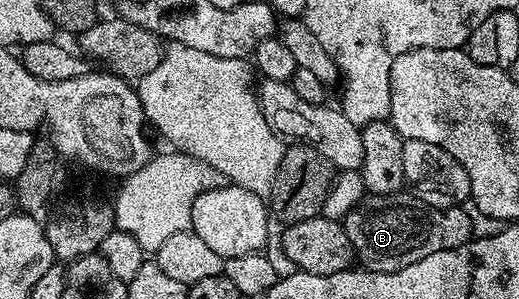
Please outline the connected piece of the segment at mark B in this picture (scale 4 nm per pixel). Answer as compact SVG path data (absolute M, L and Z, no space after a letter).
M410 193L367 194L346 214L341 225L348 233L348 241L352 241L355 260L365 270L380 273L399 271L424 261L424 257L432 257L432 253L456 249L470 242L474 235L472 221L468 221L468 213L461 205L428 207Z

